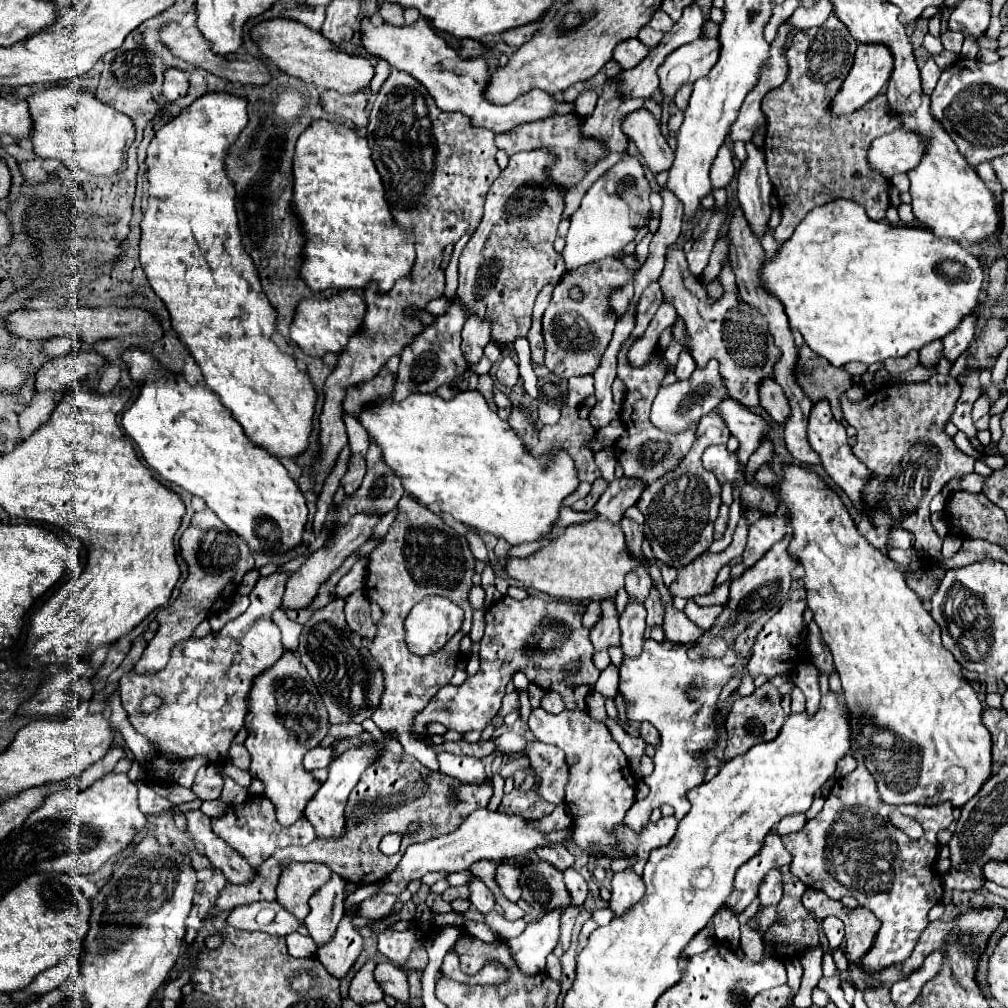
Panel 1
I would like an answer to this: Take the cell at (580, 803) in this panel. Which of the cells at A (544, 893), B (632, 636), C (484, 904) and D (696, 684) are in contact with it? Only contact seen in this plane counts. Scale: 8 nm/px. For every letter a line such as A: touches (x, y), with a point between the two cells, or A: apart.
A: apart
B: apart
C: apart
D: touches (628, 810)

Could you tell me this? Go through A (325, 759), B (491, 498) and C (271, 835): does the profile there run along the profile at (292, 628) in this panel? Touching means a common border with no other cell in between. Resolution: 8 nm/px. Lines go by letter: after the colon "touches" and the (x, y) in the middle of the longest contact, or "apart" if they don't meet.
A: apart
B: apart
C: apart

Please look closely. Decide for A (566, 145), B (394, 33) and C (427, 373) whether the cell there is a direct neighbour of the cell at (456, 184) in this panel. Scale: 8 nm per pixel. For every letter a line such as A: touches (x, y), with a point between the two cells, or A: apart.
A: touches (494, 143)
B: touches (438, 106)
C: touches (412, 340)

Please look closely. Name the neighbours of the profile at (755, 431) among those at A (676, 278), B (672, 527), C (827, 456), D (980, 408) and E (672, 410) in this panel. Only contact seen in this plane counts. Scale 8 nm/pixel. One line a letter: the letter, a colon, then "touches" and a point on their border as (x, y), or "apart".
A: touches (738, 402)
B: touches (724, 421)
C: apart
D: apart
E: touches (720, 402)

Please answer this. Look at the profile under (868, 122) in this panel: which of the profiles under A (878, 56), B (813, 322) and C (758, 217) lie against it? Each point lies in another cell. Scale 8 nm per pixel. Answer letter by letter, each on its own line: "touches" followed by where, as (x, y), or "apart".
A: touches (840, 89)
B: touches (830, 202)
C: touches (766, 170)

